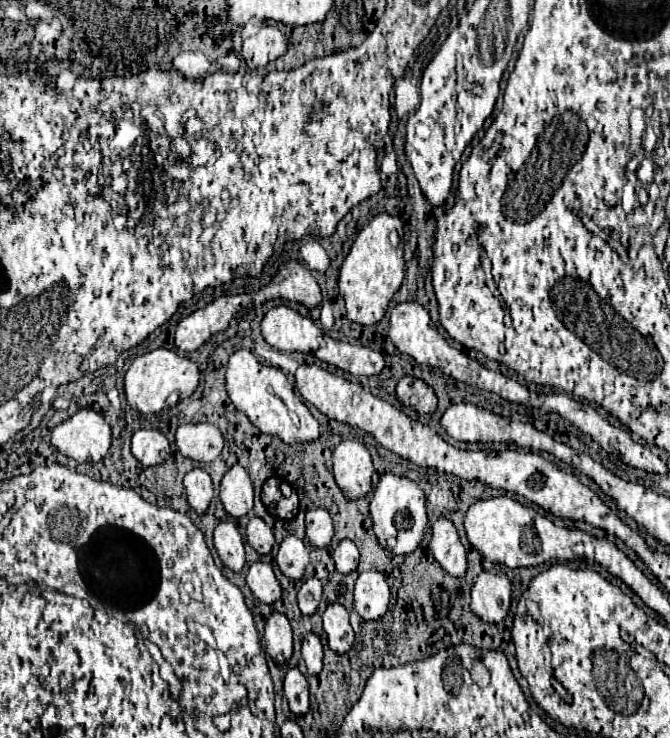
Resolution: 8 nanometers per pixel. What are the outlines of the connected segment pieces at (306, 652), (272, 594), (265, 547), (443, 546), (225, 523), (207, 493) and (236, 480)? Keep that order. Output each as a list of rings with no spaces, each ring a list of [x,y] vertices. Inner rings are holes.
[[[309,632],[303,638],[303,660],[307,664],[307,672],[309,674],[319,674],[321,666],[323,666],[323,648],[321,648],[321,640],[317,634]]]
[[[253,562],[247,570],[247,586],[253,596],[263,604],[273,604],[281,598],[281,586],[273,574],[273,568],[265,562]]]
[[[257,516],[249,518],[249,524],[247,524],[247,528],[245,528],[245,534],[247,534],[249,546],[251,546],[257,554],[265,556],[265,554],[271,552],[271,548],[273,548],[273,544],[275,544],[275,536],[273,536],[273,530],[271,530],[261,518],[257,518]]]
[[[439,518],[431,530],[431,552],[435,560],[451,576],[463,576],[467,570],[467,550],[463,548],[453,522],[449,518]]]
[[[231,518],[219,520],[213,532],[215,550],[223,564],[235,572],[239,572],[245,564],[245,550],[243,550],[243,538]]]
[[[193,468],[191,472],[185,474],[183,484],[185,484],[185,492],[187,492],[187,500],[189,500],[191,508],[197,514],[203,514],[213,498],[211,476],[203,468]]]
[[[233,464],[225,472],[219,488],[219,498],[227,514],[233,518],[241,518],[253,508],[253,482],[243,466]]]

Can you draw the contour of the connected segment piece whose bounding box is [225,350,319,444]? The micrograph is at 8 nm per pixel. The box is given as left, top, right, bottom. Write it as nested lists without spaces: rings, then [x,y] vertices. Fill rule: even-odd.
[[[237,350],[226,367],[226,390],[235,408],[251,420],[263,434],[279,436],[283,442],[311,442],[319,438],[319,422],[313,418],[309,408],[293,392],[293,384],[287,376],[275,368],[261,364],[251,350]]]

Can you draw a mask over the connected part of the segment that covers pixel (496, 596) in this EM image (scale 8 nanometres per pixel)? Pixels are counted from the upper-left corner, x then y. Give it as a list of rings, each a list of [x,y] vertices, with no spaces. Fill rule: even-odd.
[[[483,570],[471,588],[471,610],[485,622],[501,622],[511,606],[511,580],[507,574]]]

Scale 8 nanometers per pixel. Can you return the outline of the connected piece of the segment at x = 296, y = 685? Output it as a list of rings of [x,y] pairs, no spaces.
[[[291,668],[285,676],[285,698],[289,700],[289,708],[293,714],[301,716],[309,710],[309,684],[299,668]]]

